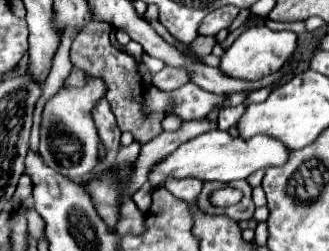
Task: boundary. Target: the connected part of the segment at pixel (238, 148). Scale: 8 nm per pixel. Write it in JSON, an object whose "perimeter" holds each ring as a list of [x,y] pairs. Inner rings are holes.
{"perimeter":[[[216,129],[182,143],[174,153],[170,153],[160,163],[156,163],[150,169],[148,177],[152,187],[162,187],[166,179],[184,179],[184,177],[196,177],[200,181],[230,183],[230,181],[246,179],[250,173],[258,169],[266,169],[270,165],[282,165],[286,159],[288,159],[288,149],[272,137],[256,135],[248,141],[242,141],[240,137],[228,135],[228,131]]]}

